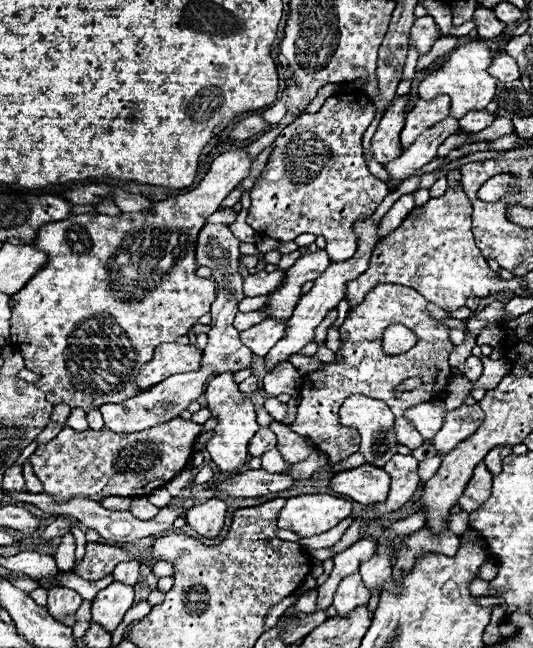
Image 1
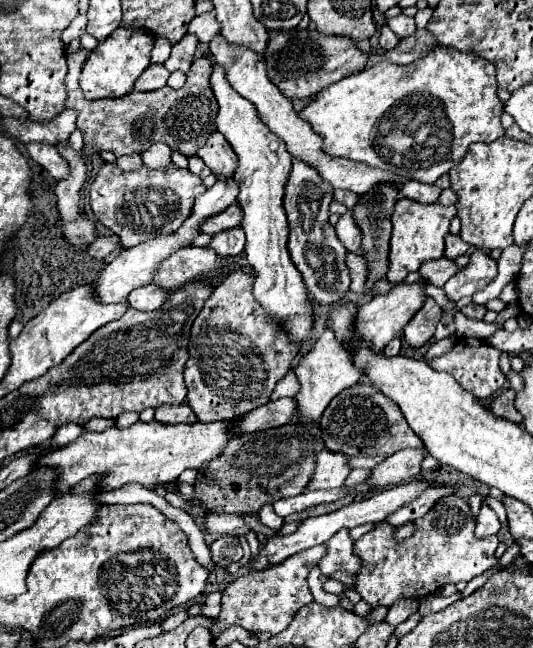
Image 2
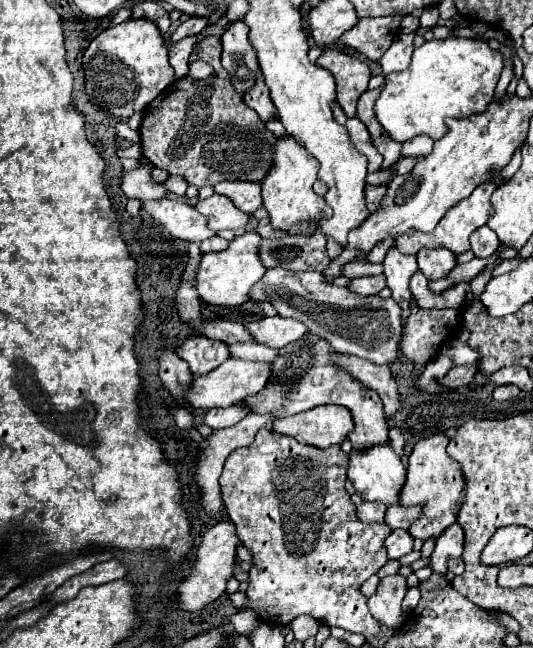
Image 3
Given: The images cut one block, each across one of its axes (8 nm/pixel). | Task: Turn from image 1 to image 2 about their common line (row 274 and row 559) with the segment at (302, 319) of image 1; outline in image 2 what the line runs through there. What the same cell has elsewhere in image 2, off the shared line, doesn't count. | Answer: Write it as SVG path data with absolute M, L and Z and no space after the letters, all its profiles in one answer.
M348 530L336 532L336 536L326 542L326 554L322 556L318 568L326 576L336 570L348 570L352 574L358 574L360 558L354 554L354 540L350 538Z

